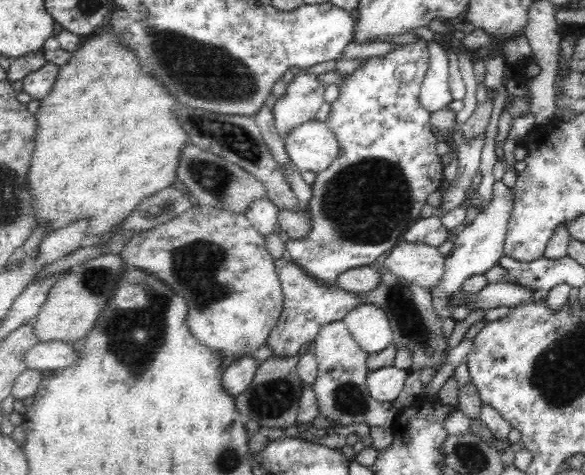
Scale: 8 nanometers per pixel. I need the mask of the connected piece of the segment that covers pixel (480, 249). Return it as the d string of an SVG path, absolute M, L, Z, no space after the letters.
M500 179L492 183L492 188L493 199L488 203L486 210L477 215L473 223L457 235L457 239L453 241L454 248L444 257L442 278L428 289L434 314L443 322L452 319L451 299L459 293L462 283L471 276L485 274L504 255L504 237L512 208L512 193L509 193Z

